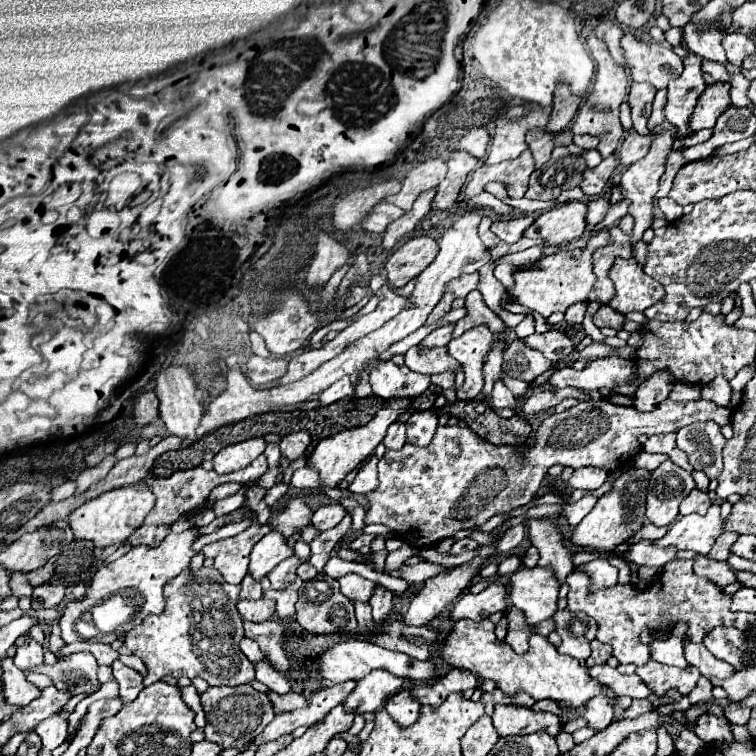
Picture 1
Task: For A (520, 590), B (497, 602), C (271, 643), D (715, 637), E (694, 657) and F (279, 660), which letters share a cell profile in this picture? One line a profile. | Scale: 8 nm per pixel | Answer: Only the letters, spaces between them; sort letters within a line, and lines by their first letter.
A
B
C F
D
E

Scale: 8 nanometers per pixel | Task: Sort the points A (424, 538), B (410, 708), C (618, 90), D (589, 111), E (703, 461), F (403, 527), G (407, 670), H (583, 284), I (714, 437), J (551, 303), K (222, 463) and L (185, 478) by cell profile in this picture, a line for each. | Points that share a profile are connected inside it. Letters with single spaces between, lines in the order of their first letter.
A F
B
C D
E I
G
H J
K
L

